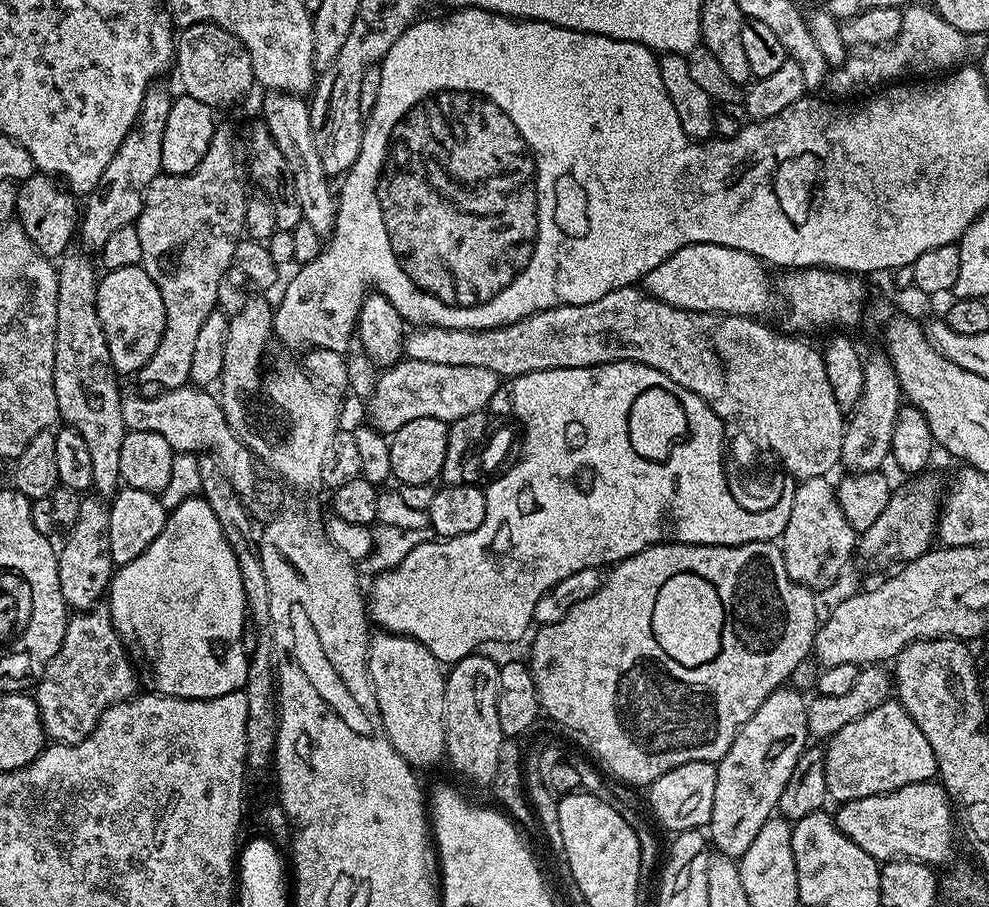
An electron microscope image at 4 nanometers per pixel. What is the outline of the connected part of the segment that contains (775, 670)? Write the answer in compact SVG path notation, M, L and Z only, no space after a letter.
M763 540L762 542L746 542L745 544L735 544L734 546L722 546L721 544L655 544L646 550L642 550L638 554L634 554L630 558L620 561L611 569L609 576L603 577L599 590L590 598L586 598L582 602L578 602L578 606L574 606L566 614L566 618L562 618L562 622L554 622L546 624L535 629L532 640L532 660L530 659L530 667L532 677L536 683L538 690L538 698L540 706L545 717L549 716L556 724L561 724L568 732L573 732L580 739L579 747L593 761L600 760L599 767L605 773L609 772L612 776L617 776L619 783L624 786L632 786L630 784L641 784L647 786L653 784L655 780L662 774L666 774L666 770L674 770L674 766L682 766L686 762L694 762L695 760L710 760L713 762L720 761L730 750L730 746L734 742L734 738L742 730L742 726L746 726L746 722L750 722L750 718L758 710L758 706L762 706L762 702L766 702L766 698L770 698L770 694L774 690L785 687L791 681L792 672L802 661L812 656L812 643L816 637L816 629L818 627L818 616L816 620L816 600L813 589L802 586L790 578L790 574L786 570L786 562L784 561L784 550L779 543Z

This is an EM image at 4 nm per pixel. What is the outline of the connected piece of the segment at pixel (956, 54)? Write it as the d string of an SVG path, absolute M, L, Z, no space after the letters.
M912 4L903 9L902 30L887 44L860 50L857 56L849 55L840 67L833 67L827 75L826 88L836 96L852 96L855 92L864 92L883 80L899 81L907 72L932 72L935 68L951 69L964 54L966 37L963 32L954 30L936 13L935 7L923 8Z

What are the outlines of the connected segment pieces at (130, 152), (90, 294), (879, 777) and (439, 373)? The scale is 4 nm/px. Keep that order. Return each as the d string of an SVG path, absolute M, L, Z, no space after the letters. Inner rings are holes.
M161 86L149 88L142 110L136 119L136 125L126 134L122 146L110 158L110 166L102 174L98 186L87 193L88 205L83 205L82 215L78 220L78 244L85 253L96 254L110 234L122 230L127 224L135 225L144 208L144 194L148 191L150 182L162 172L162 130L166 130L166 118L170 118L170 108L174 99L173 93L168 93Z
M68 254L58 264L58 326L54 338L54 398L58 398L60 420L78 434L82 434L90 449L90 459L94 469L92 488L100 498L111 498L121 487L118 457L122 451L122 438L126 431L122 416L122 389L116 385L118 373L112 365L106 334L100 325L96 309L96 286L98 283L97 265L91 264L84 254Z
M892 698L829 736L823 753L828 795L836 802L881 796L902 786L923 784L937 775L934 750L930 750L926 734Z
M405 358L377 375L376 386L366 400L368 416L372 419L369 421L377 432L391 434L406 426L406 422L414 422L414 418L438 418L449 422L466 418L466 414L484 412L491 405L501 383L501 377L494 375L490 370L482 370L482 366L438 366L438 362L418 362Z

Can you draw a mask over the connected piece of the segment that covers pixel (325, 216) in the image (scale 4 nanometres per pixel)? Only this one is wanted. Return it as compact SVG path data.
M290 92L267 93L264 100L262 123L268 127L268 133L274 138L288 172L294 174L294 196L302 206L306 222L322 238L331 236L336 225L337 193L331 188L330 178L322 170L322 158L318 158L318 146L314 146L312 127L310 126L310 104L307 99Z

